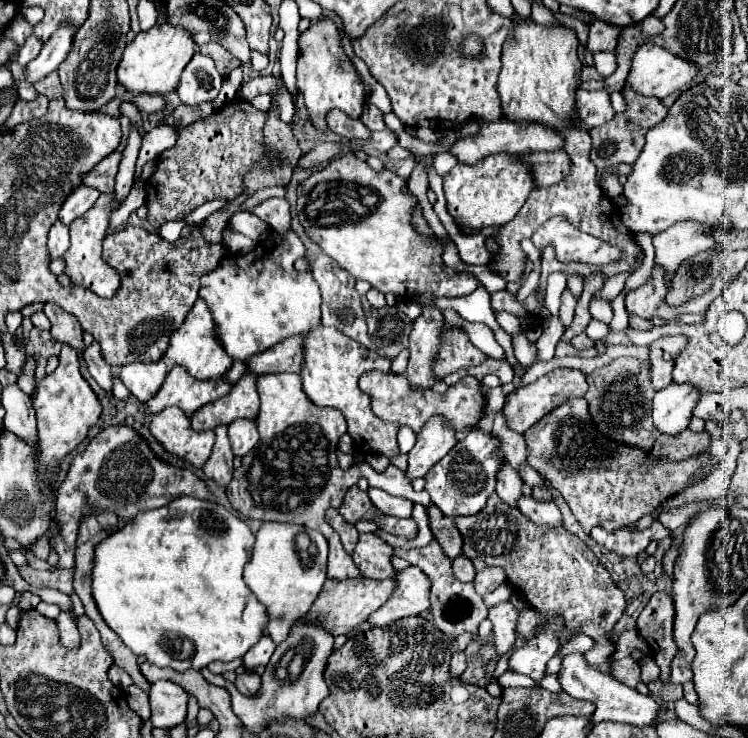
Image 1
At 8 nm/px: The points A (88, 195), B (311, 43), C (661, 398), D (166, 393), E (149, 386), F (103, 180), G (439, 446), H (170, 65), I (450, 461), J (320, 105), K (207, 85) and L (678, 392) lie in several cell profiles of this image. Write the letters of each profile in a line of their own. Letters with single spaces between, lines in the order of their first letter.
A
B J
C L
D
E
F
G
H
I
K

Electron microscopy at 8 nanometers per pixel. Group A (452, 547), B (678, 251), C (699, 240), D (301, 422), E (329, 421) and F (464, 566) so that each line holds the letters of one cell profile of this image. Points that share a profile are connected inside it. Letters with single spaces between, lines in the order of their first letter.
A
B C
D E
F

